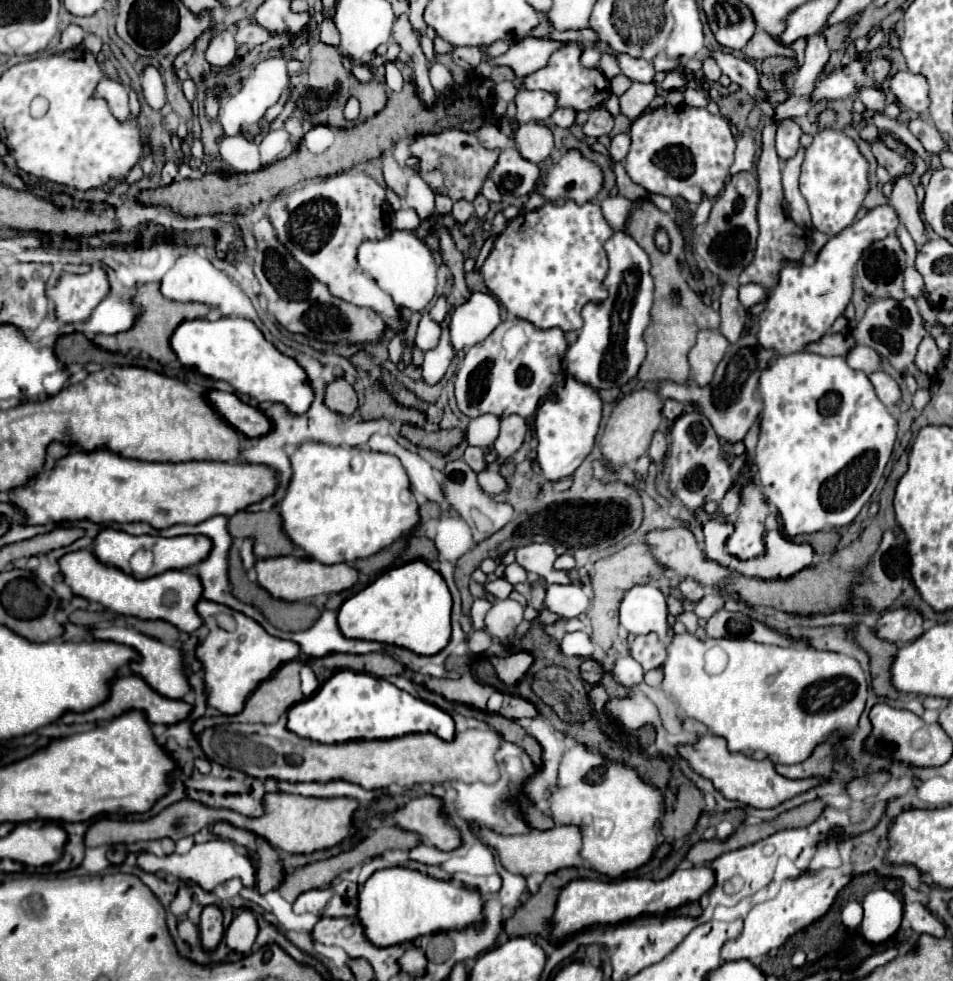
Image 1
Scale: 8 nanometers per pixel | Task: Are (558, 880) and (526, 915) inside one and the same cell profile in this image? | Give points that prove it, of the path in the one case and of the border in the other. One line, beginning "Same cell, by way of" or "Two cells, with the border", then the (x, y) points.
Same cell, by way of (544, 898)

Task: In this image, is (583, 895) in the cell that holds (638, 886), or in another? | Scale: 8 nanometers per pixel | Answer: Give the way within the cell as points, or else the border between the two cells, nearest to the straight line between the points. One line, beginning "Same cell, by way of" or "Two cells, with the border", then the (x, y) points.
Same cell, by way of (610, 888)

